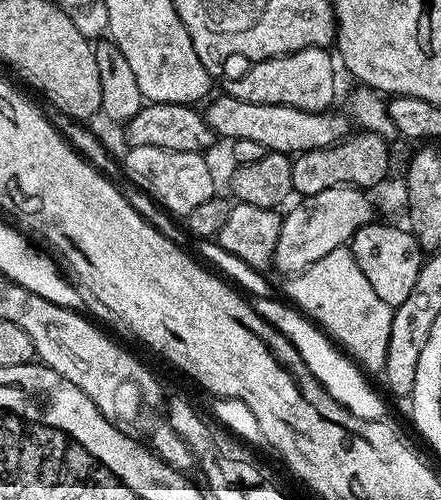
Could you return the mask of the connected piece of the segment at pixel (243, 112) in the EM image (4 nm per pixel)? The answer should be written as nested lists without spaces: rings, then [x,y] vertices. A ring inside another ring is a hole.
[[[227,94],[219,95],[213,95],[207,101],[208,108],[203,109],[203,114],[204,121],[221,141],[249,140],[260,143],[265,152],[299,154],[336,144],[350,132],[349,117],[344,114],[339,116],[336,110],[307,112],[294,110],[294,106],[266,106],[258,102],[242,102],[242,98]]]

